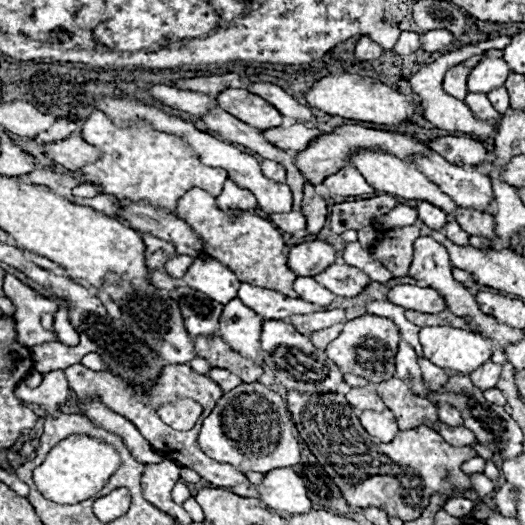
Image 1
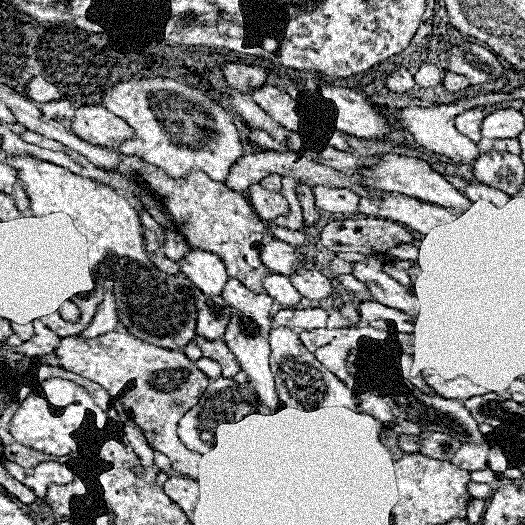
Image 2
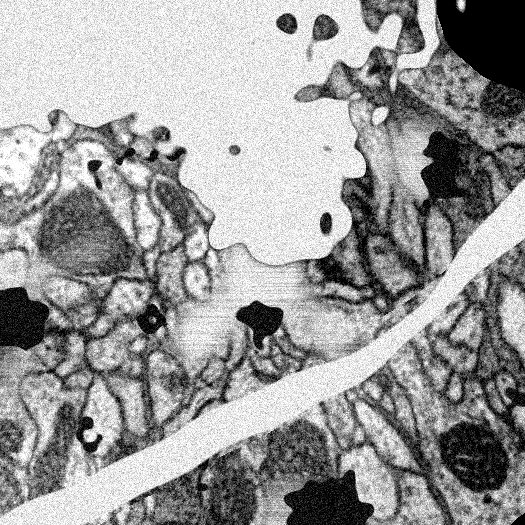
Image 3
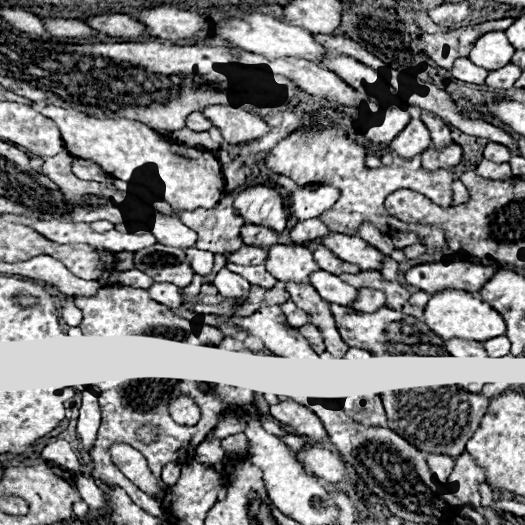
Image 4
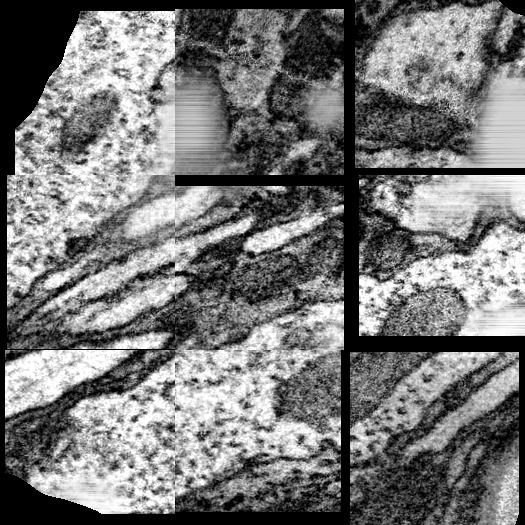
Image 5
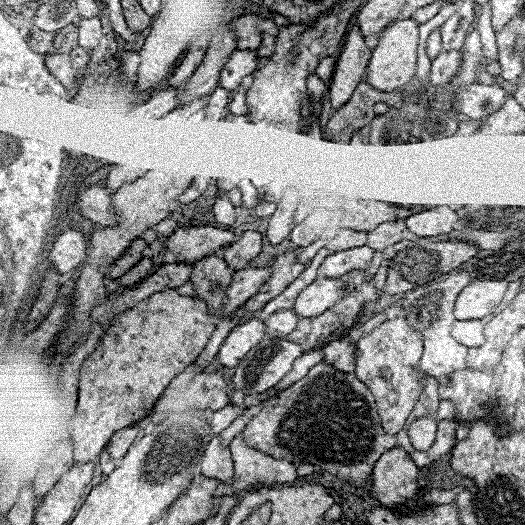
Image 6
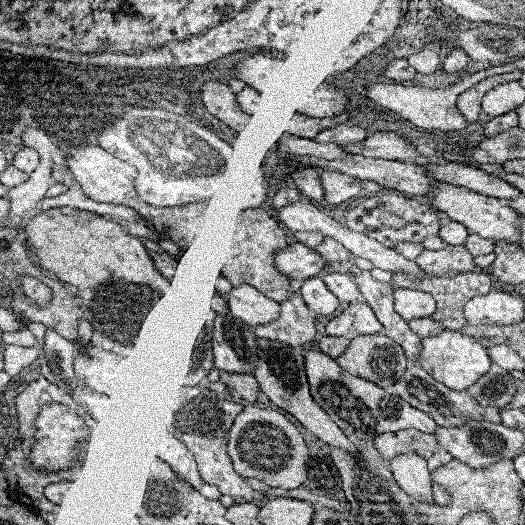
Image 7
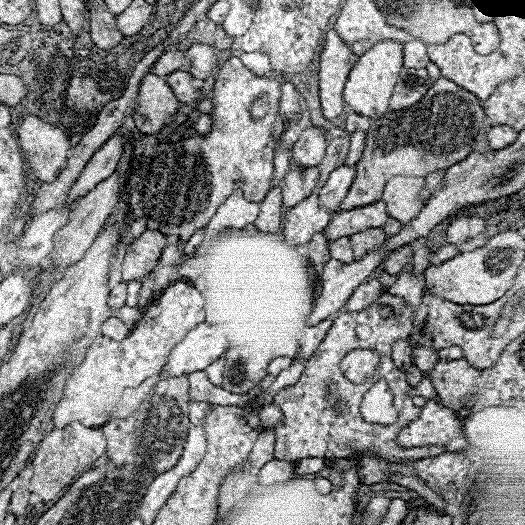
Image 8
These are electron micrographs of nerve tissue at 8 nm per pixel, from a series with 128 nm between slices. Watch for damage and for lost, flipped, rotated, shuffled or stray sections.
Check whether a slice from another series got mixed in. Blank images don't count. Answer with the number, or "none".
5

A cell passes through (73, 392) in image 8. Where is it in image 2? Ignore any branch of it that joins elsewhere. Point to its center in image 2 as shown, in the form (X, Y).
(175, 128)

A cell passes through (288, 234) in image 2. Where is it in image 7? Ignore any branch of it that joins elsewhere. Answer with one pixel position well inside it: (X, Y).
(332, 249)

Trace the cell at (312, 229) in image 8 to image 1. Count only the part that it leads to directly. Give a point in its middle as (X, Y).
(234, 199)

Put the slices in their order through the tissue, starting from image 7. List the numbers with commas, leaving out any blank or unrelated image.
7, 2, 1, 6, 3, 4, 8

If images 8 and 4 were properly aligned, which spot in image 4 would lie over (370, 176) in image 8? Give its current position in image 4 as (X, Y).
(366, 325)

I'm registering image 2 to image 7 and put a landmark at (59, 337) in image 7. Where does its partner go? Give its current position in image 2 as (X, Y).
(81, 323)

